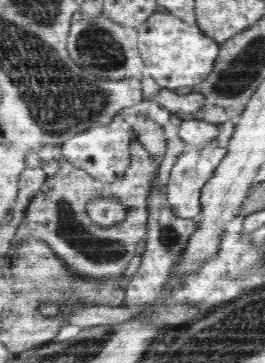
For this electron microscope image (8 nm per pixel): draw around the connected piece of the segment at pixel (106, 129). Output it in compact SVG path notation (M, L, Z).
M119 115L113 118L108 126L94 126L90 130L75 134L60 146L60 154L76 168L86 171L90 176L106 183L116 182L123 177L129 167L129 144L134 138L130 123L126 123Z

